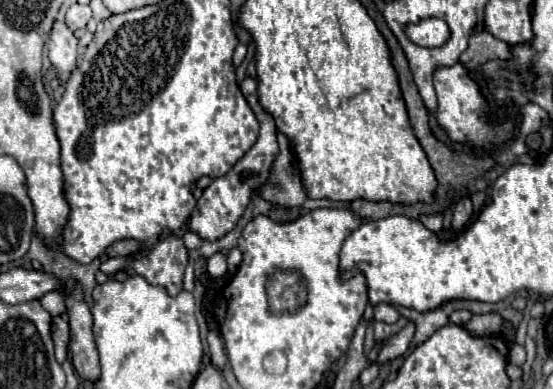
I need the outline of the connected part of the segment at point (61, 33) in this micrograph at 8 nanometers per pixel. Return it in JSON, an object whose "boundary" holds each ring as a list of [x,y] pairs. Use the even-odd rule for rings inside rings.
{"boundary":[[[54,20],[52,32],[50,32],[50,44],[48,44],[48,56],[50,62],[58,70],[60,82],[66,82],[70,72],[76,66],[76,50],[78,50],[78,38],[74,32],[66,26],[64,20]]]}

